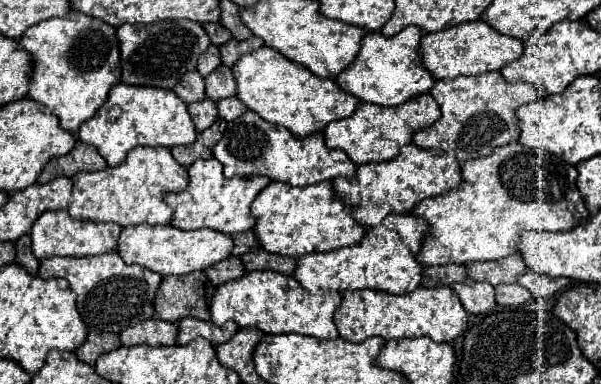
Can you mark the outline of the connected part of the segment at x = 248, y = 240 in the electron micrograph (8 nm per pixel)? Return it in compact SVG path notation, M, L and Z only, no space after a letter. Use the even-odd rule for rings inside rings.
M250 230L242 232L242 234L234 234L232 240L234 240L234 250L232 250L234 256L242 256L242 254L246 254L250 250L258 250L260 248L258 240L254 238L254 232L250 232Z

